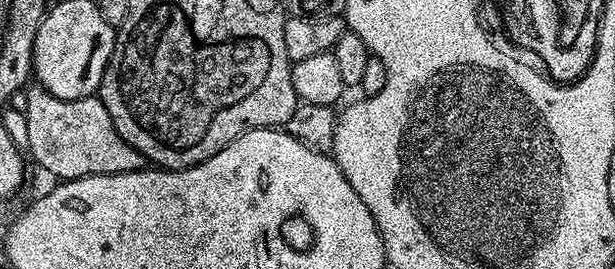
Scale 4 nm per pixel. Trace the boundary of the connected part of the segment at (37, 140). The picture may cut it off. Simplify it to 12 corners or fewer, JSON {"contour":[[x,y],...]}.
{"contour":[[24,91],[28,157],[57,180],[140,170],[100,97]]}

